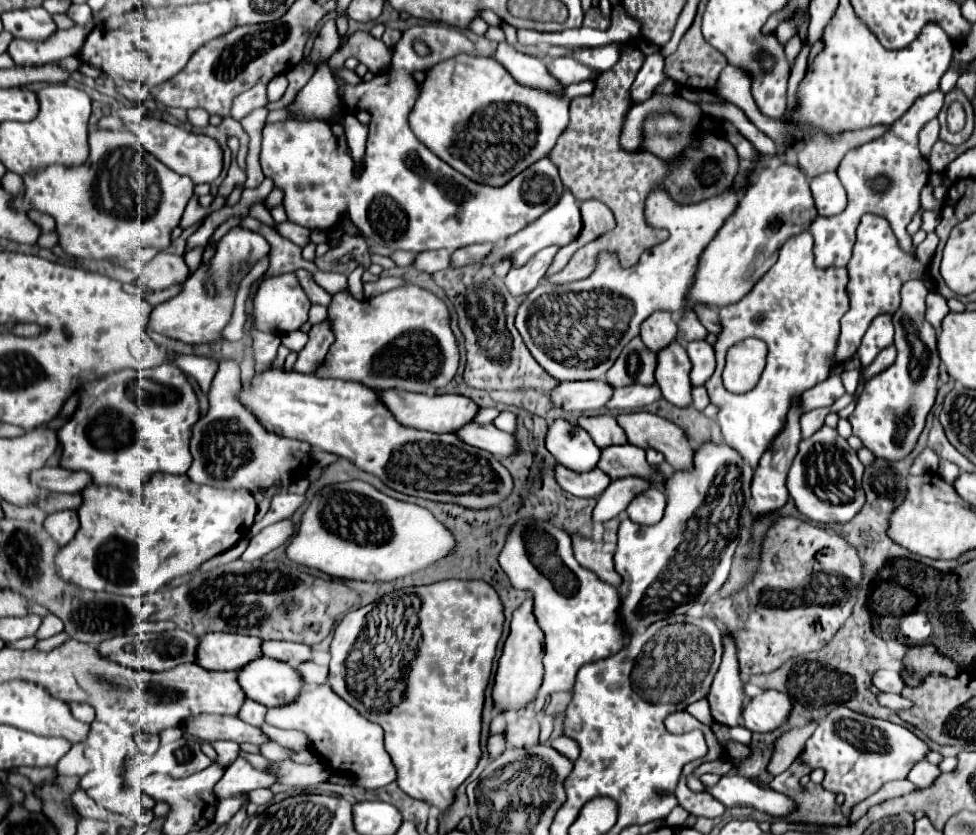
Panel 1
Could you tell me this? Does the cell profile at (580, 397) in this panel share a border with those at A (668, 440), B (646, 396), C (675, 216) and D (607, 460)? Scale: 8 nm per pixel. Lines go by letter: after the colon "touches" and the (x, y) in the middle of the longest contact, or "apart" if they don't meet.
A: apart
B: touches (609, 399)
C: touches (583, 379)
D: apart

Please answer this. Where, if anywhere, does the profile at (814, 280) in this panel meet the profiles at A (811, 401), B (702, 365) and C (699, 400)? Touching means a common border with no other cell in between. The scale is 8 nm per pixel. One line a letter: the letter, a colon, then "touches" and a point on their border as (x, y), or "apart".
A: touches (816, 384)
B: touches (715, 365)
C: touches (707, 394)

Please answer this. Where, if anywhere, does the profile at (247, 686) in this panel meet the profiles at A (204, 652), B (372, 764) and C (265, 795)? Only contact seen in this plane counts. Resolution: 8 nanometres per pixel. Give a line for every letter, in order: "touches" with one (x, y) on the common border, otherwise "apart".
A: touches (248, 662)
B: touches (286, 703)
C: apart

